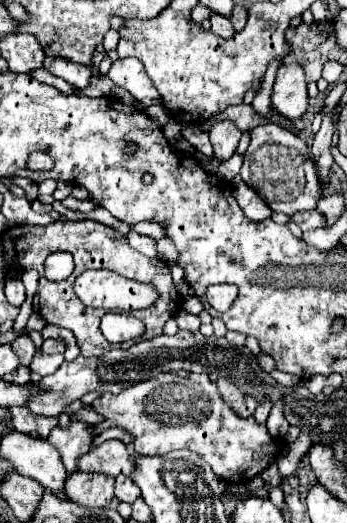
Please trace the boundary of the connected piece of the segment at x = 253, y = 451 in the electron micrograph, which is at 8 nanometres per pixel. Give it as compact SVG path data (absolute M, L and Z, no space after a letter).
M162 372L120 394L102 394L92 402L92 410L104 418L92 426L94 434L118 426L134 436L128 446L130 452L140 456L164 456L170 450L190 450L210 464L216 476L228 482L242 482L246 476L254 478L276 460L282 446L282 440L274 440L264 424L258 424L254 418L238 418L222 402L208 374L190 372L188 378L180 378Z

